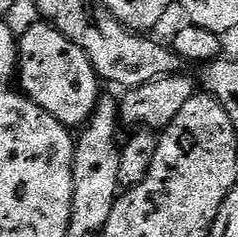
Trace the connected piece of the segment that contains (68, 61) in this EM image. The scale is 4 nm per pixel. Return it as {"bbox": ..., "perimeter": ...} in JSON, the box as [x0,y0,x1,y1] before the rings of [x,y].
{"bbox":[16,20,100,128],"perimeter":[[[45,20],[21,31],[18,40],[18,72],[16,82],[48,116],[56,116],[60,124],[81,128],[93,118],[100,97],[100,79],[92,60],[68,36],[64,36]]]}

